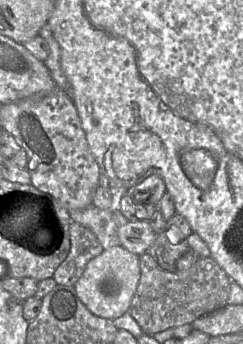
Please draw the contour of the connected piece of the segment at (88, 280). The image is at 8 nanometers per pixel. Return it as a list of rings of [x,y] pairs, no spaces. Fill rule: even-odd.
[[[120,245],[104,249],[99,256],[91,259],[73,287],[79,299],[92,314],[114,320],[129,311],[139,280],[139,256]],[[104,283],[111,286],[110,293],[103,291]]]

